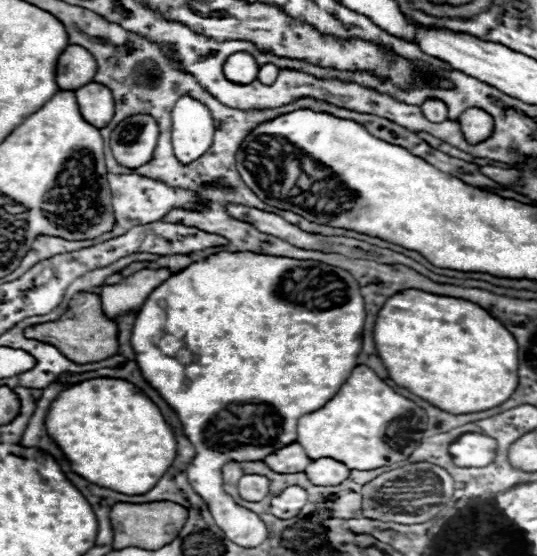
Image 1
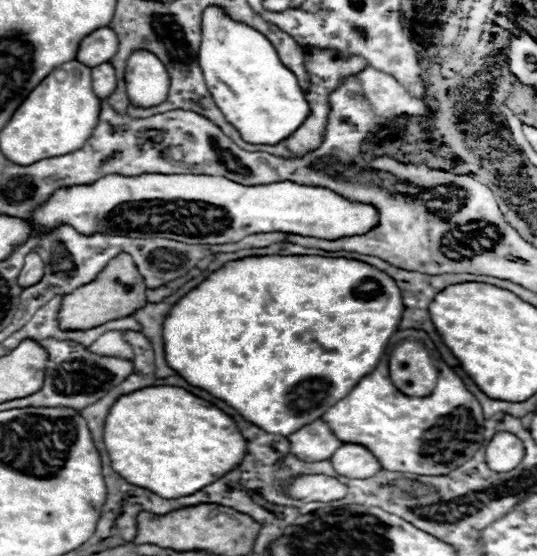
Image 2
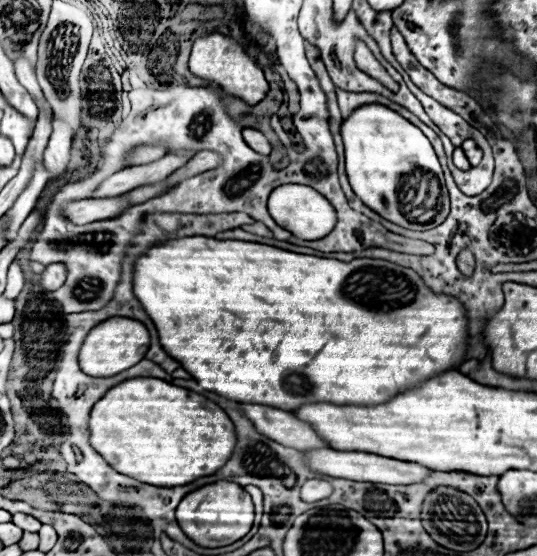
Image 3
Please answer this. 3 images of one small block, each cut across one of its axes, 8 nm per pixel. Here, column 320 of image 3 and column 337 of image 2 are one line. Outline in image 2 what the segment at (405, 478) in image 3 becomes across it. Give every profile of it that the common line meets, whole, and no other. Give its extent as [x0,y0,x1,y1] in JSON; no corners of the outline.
[330,444,380,478]

